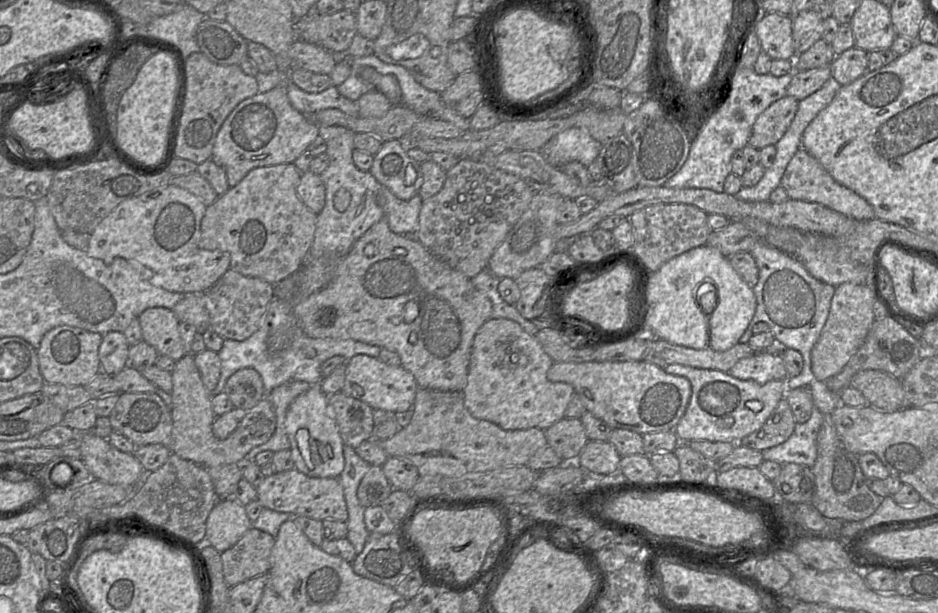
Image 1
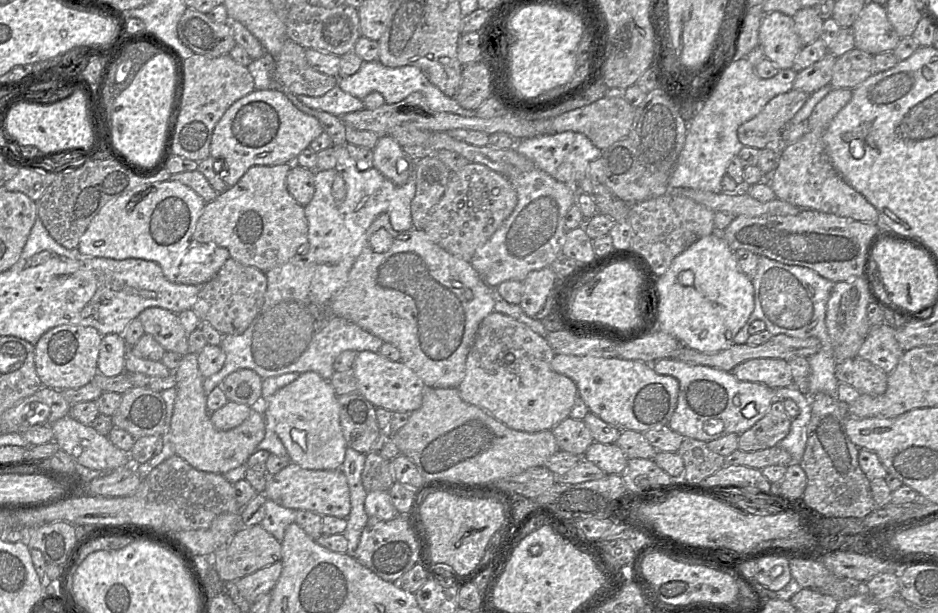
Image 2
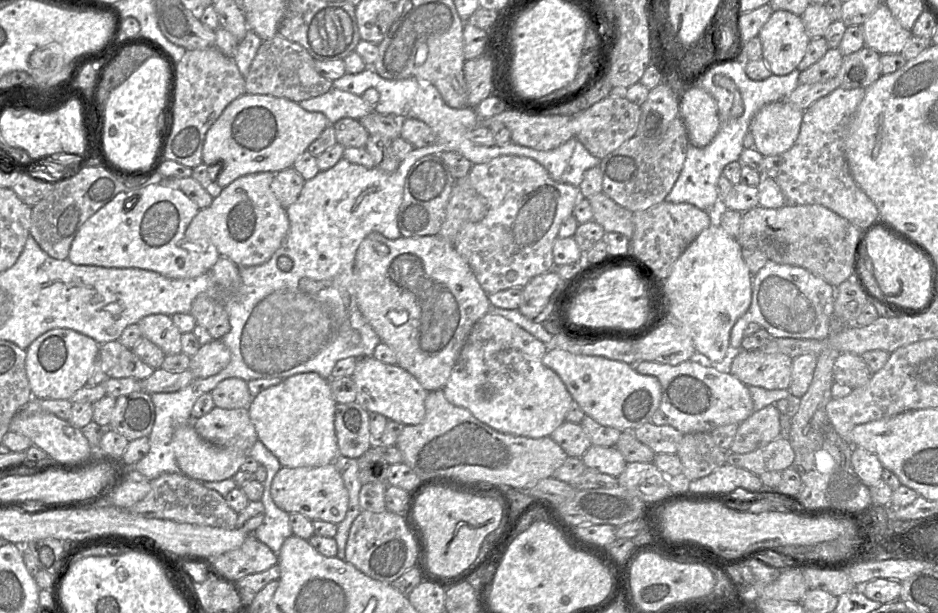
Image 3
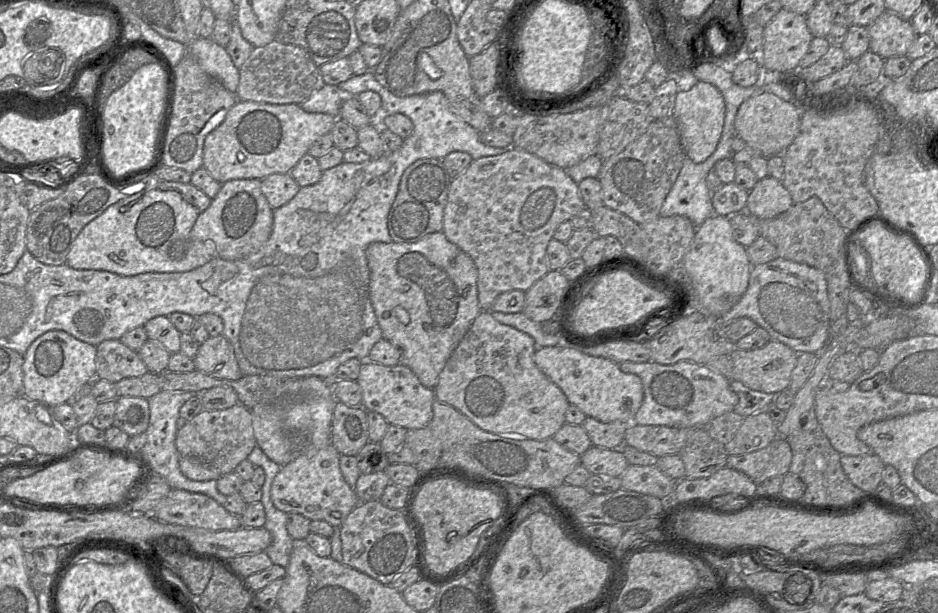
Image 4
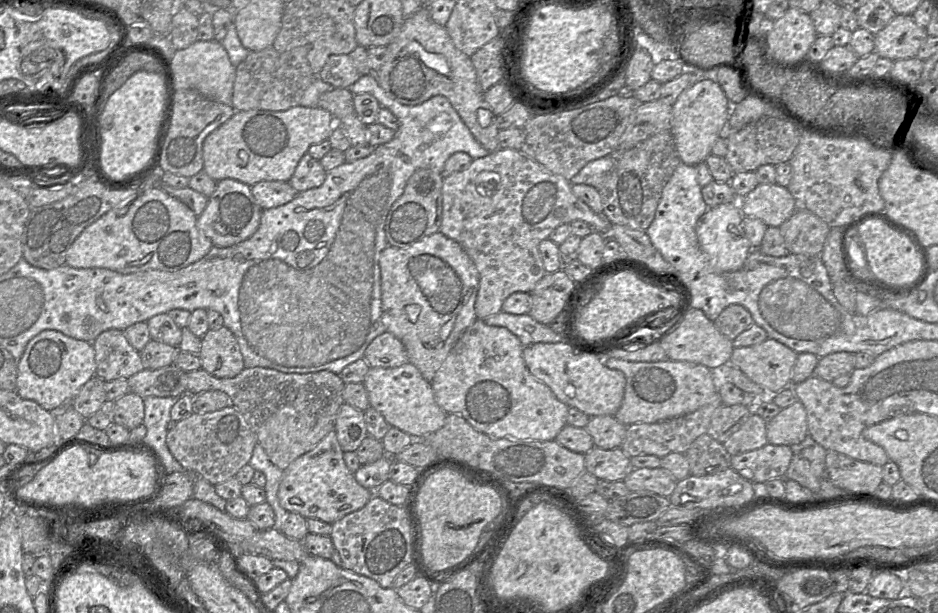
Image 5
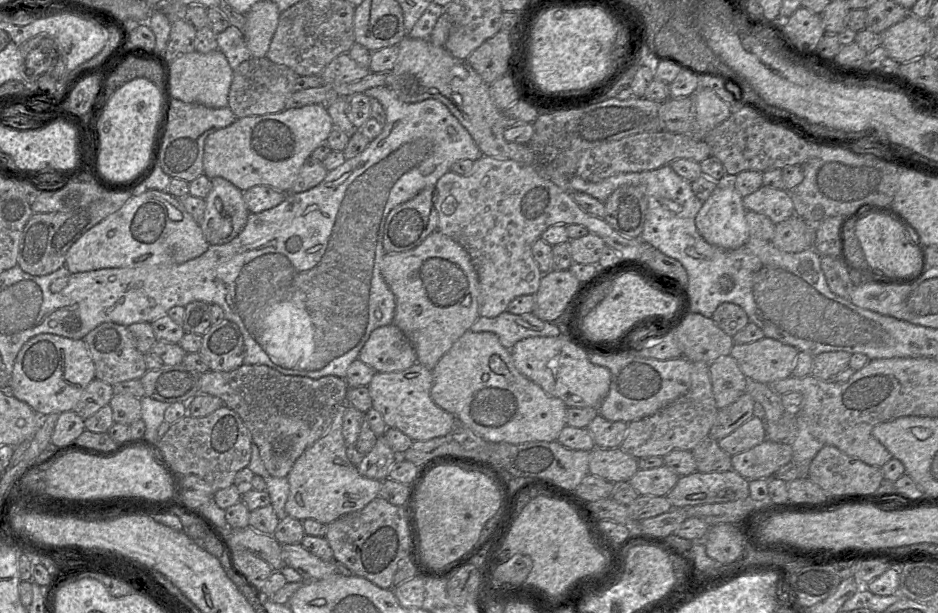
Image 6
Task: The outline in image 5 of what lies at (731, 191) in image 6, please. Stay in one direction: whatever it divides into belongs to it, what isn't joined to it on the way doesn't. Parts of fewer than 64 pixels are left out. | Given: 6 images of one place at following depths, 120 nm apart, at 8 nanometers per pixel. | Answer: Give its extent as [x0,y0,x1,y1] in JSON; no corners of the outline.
[696,202,757,272]

